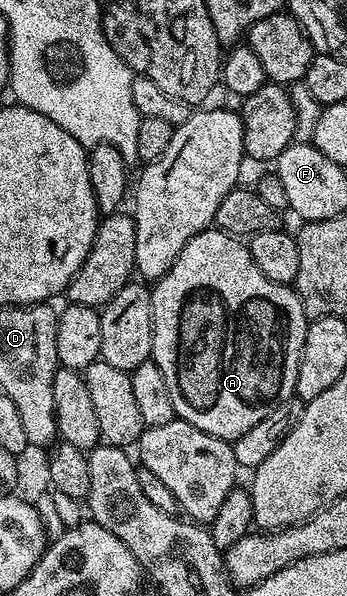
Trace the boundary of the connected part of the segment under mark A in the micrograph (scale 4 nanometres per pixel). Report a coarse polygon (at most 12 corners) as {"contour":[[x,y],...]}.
{"contour":[[237,236],[155,280],[179,418],[235,440],[293,394],[309,320]]}

